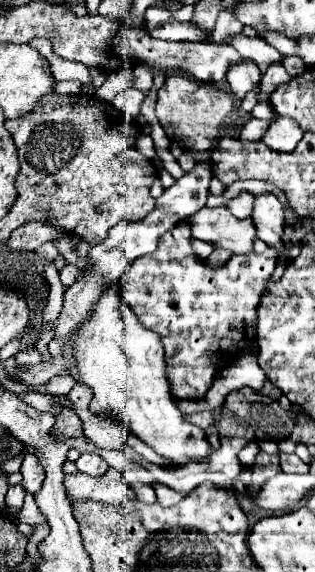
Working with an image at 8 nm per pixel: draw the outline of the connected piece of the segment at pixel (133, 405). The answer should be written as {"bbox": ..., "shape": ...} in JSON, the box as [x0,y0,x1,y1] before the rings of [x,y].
{"bbox":[66,280,214,466],"shape":[[[118,280],[100,294],[90,312],[90,318],[68,336],[66,348],[66,356],[76,366],[80,382],[86,382],[84,374],[108,374],[90,380],[90,388],[94,392],[92,404],[96,410],[116,414],[118,418],[126,420],[132,428],[132,434],[154,448],[158,454],[182,466],[190,460],[202,460],[214,452],[206,434],[198,426],[184,422],[184,414],[176,408],[170,382],[166,378],[160,336],[142,326],[142,322],[124,300]]]}

